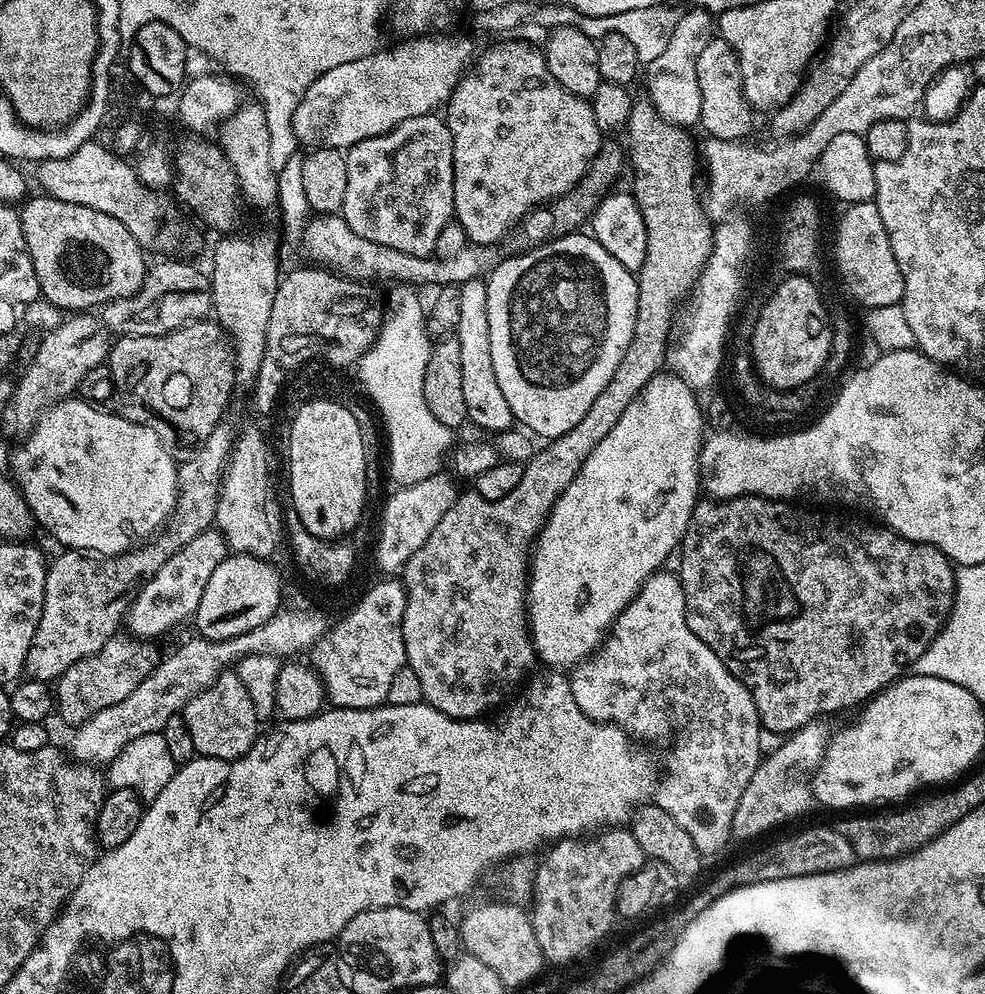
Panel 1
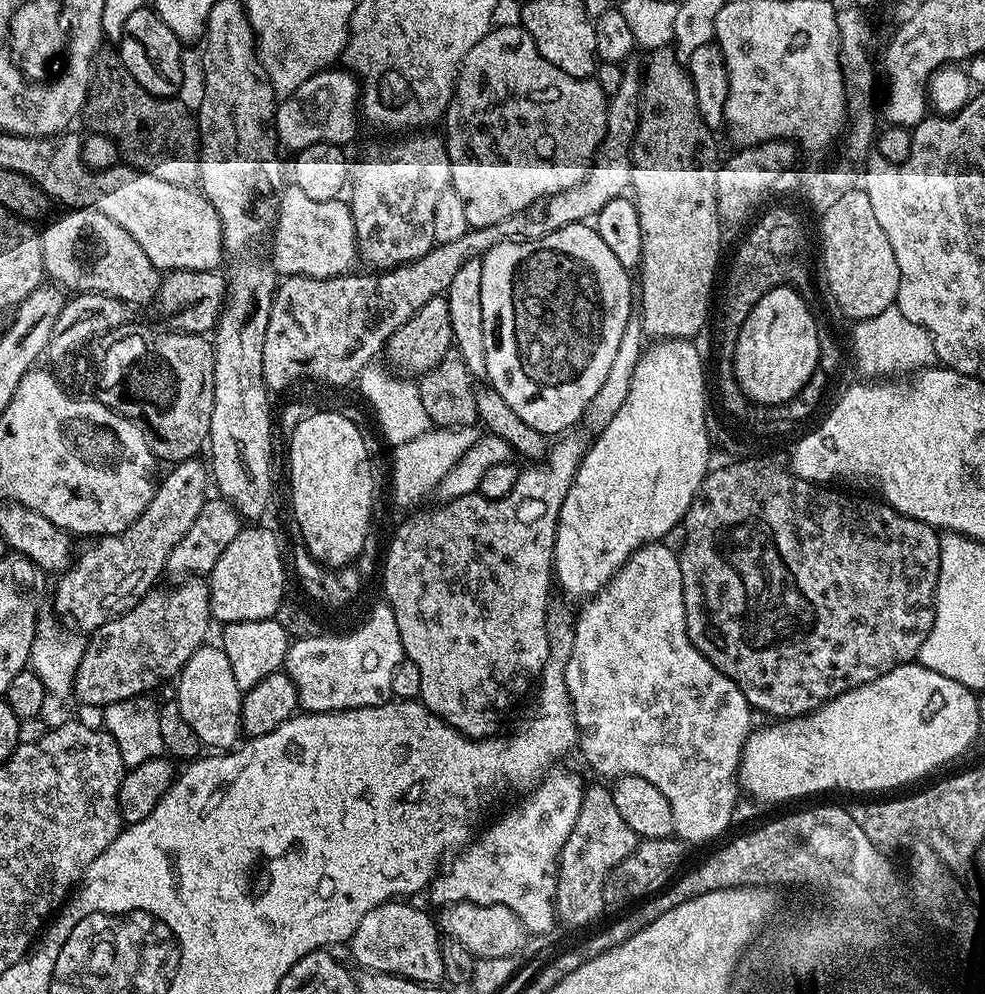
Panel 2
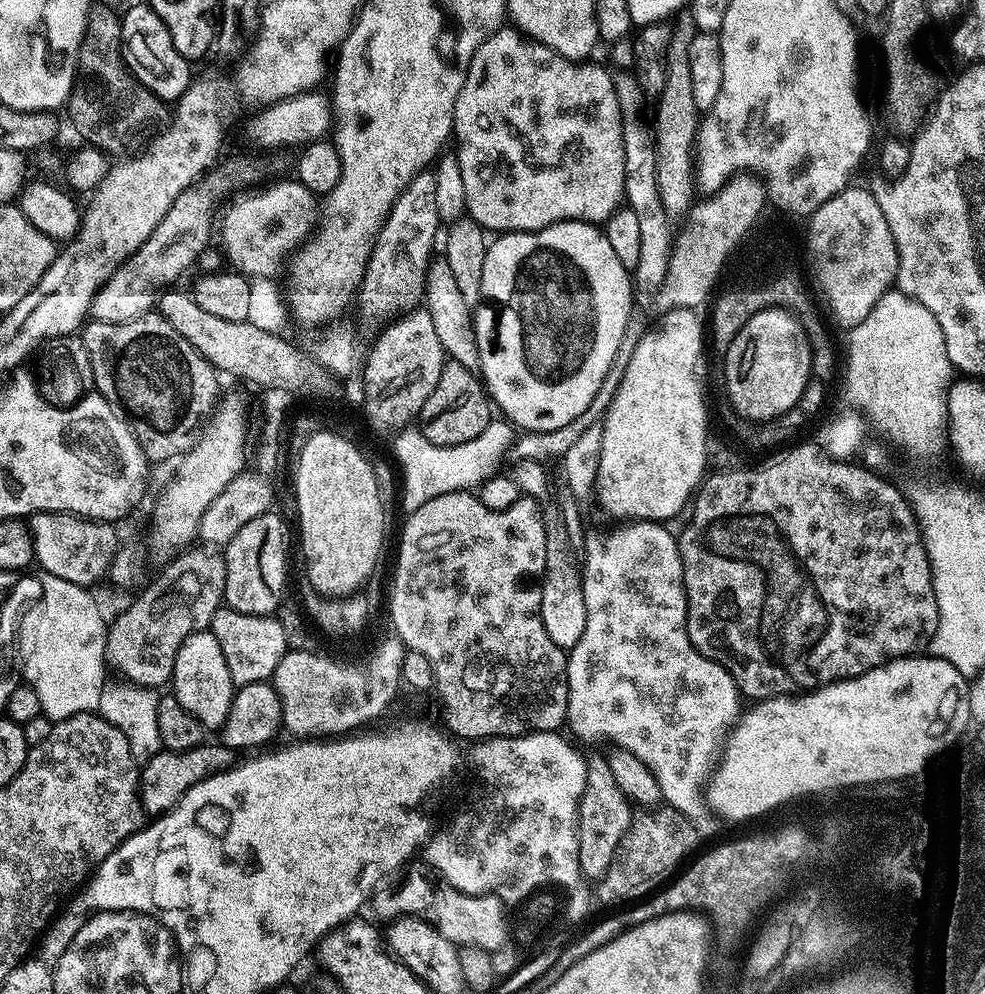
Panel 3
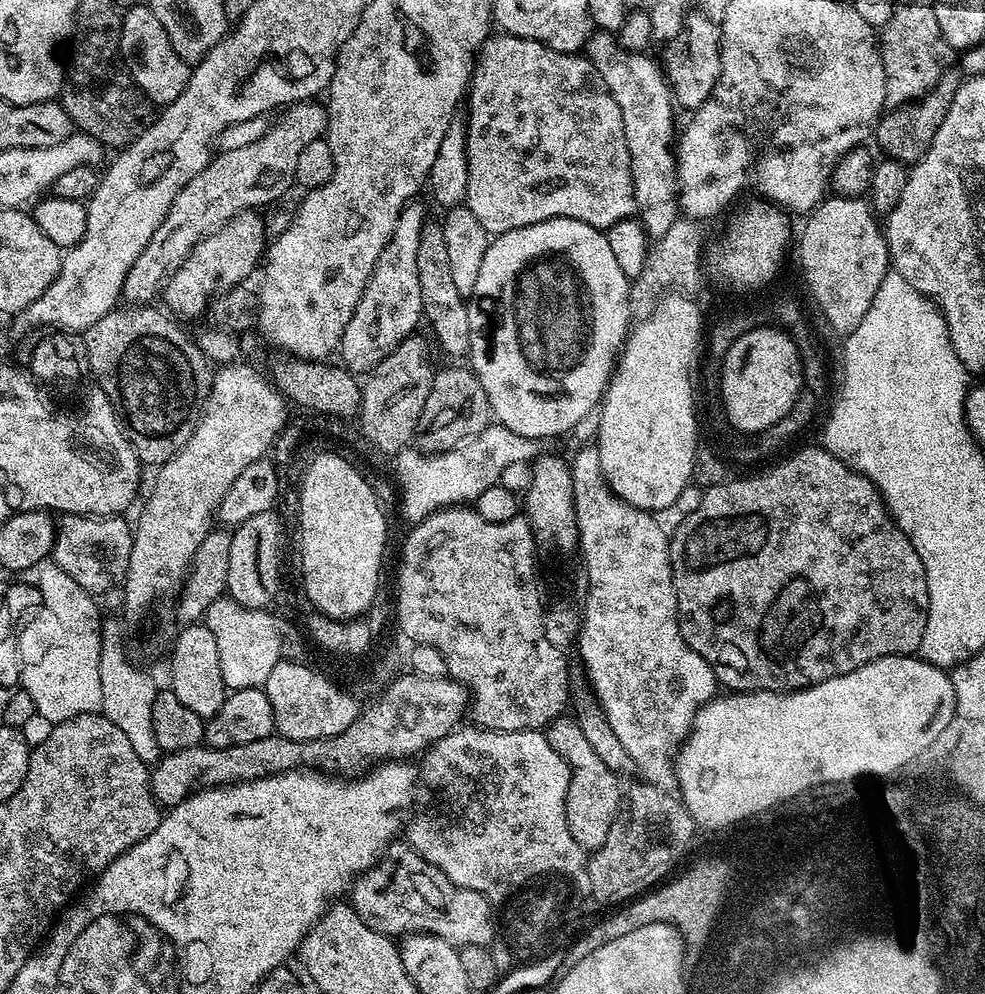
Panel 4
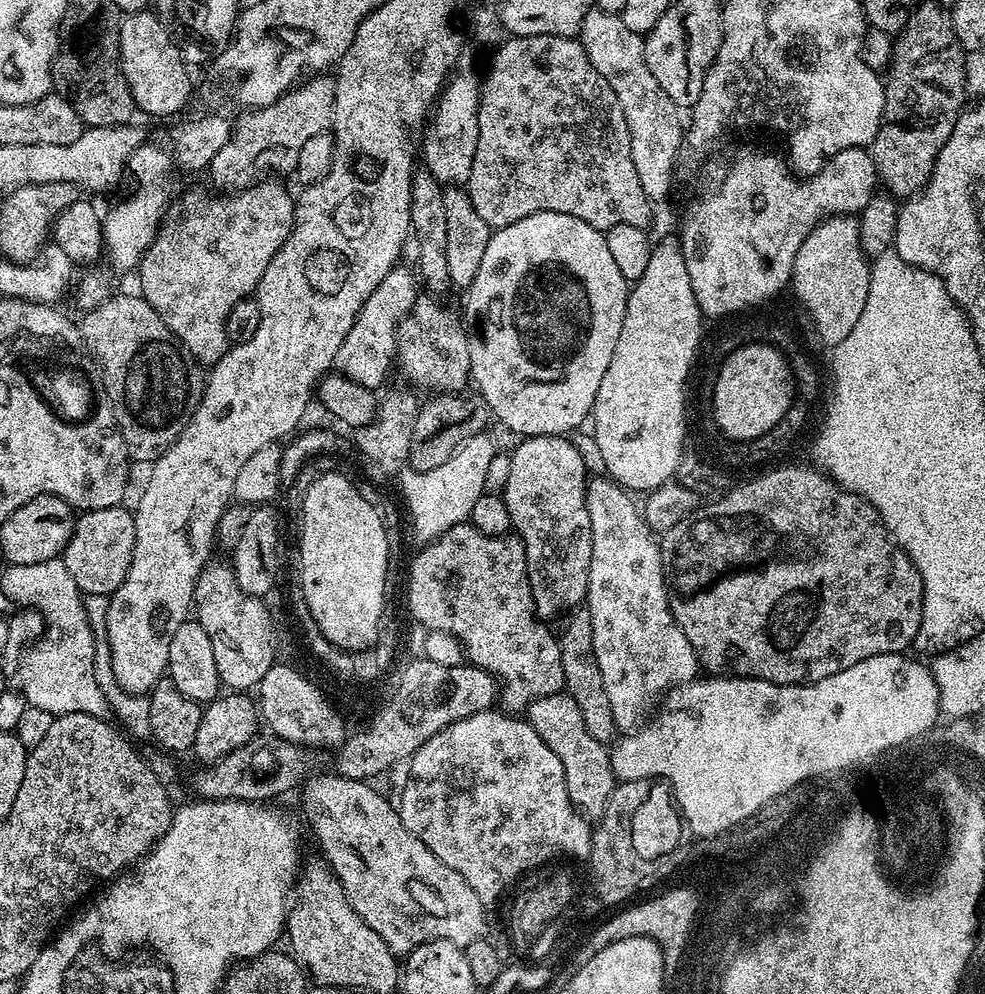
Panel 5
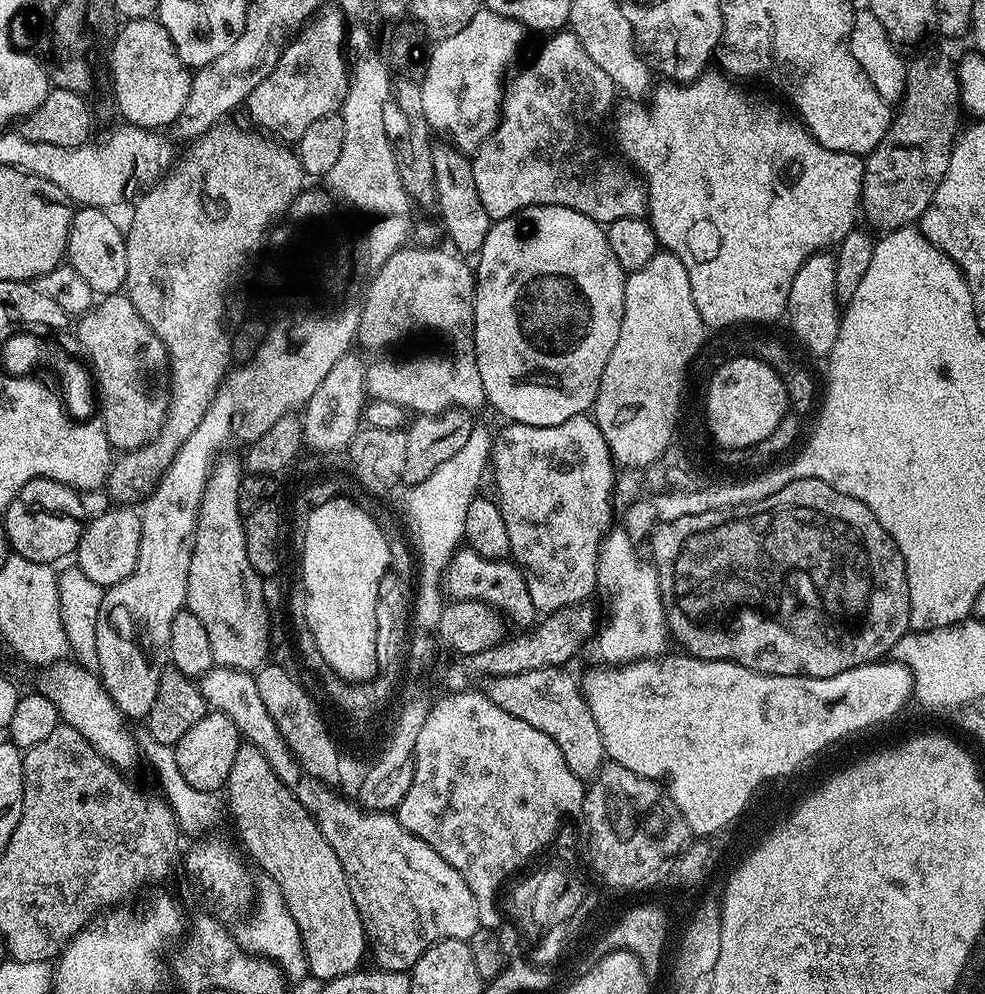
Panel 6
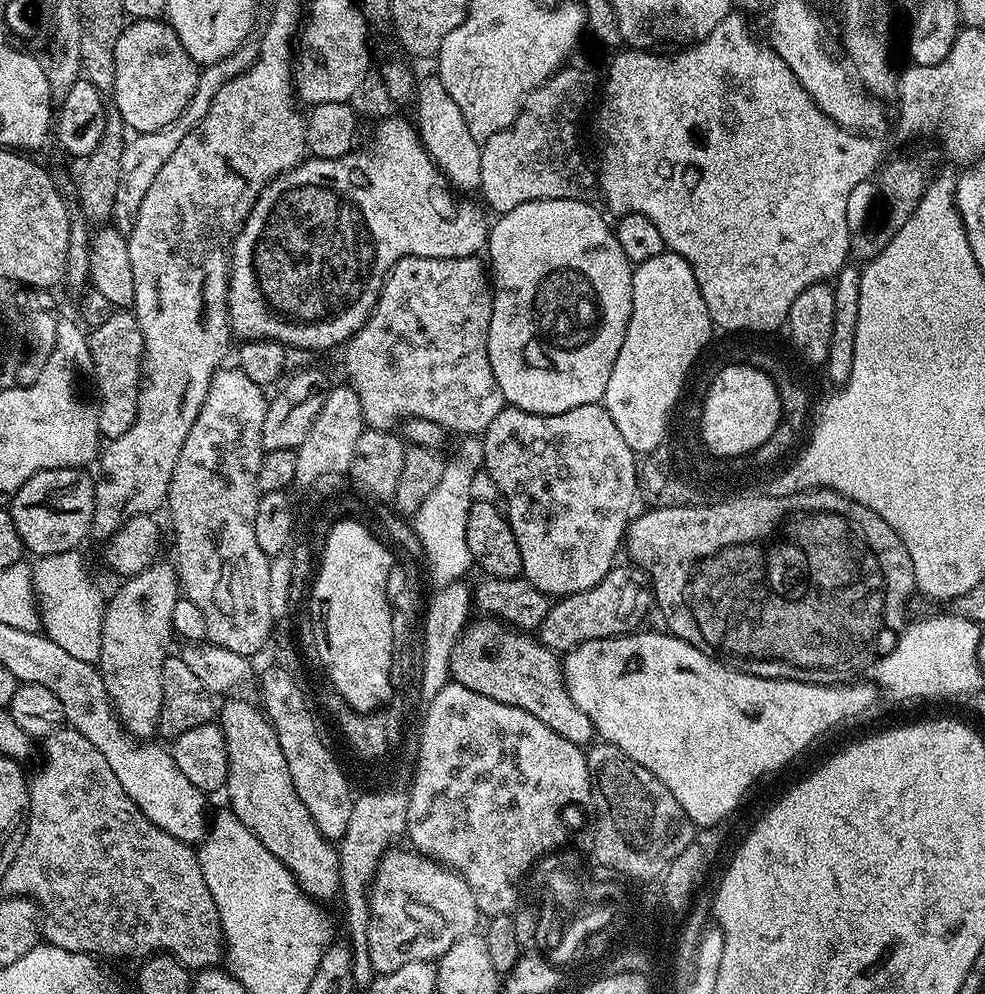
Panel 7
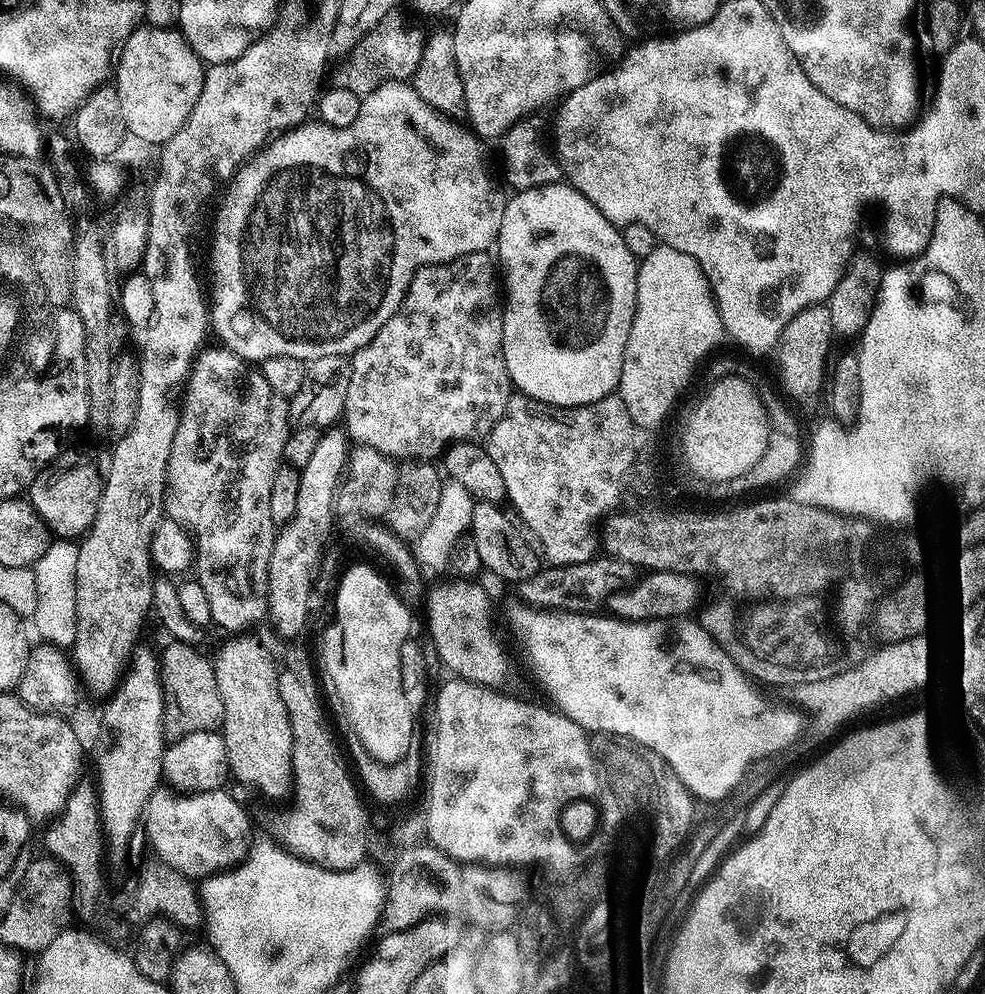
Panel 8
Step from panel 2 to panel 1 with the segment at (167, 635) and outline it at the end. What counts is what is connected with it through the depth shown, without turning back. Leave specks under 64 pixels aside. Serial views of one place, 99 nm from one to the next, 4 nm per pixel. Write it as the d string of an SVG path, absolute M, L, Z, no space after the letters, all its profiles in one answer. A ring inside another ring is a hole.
M131 634L112 636L92 656L82 658L60 675L54 684L54 712L70 726L77 726L93 718L100 710L122 701L144 681L159 664L162 654L151 641L138 640Z

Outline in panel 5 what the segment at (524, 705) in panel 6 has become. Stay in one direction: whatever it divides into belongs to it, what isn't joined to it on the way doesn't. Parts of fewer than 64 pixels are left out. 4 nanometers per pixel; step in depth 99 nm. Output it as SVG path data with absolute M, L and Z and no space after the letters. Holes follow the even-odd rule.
M563 691L543 696L528 705L526 709L528 724L536 731L538 738L558 754L558 762L562 762L562 770L566 774L566 790L570 794L570 802L577 812L589 821L599 821L604 812L606 802L618 783L612 773L612 758L609 749L586 730L582 712L572 696Z

